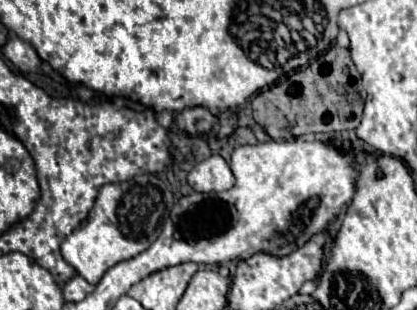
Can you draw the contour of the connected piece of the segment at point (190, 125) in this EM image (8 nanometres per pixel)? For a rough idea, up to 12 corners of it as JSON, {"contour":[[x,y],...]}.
{"contour":[[203,106],[185,108],[175,122],[187,134],[207,134],[217,116]]}

